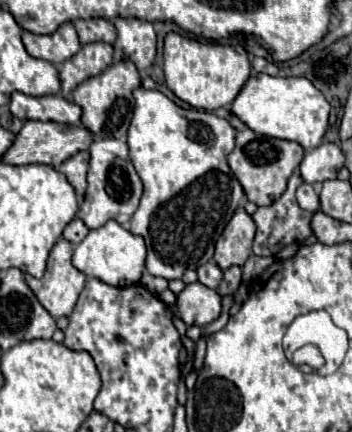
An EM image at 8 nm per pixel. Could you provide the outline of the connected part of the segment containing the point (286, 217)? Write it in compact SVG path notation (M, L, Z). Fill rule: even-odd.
M294 171L290 181L288 181L288 189L282 193L280 199L276 199L272 205L268 207L258 207L258 211L252 215L252 219L256 221L256 237L254 237L254 255L260 255L260 257L274 257L278 255L286 245L294 243L294 241L304 241L306 237L312 235L312 229L310 229L310 219L312 219L312 213L310 211L304 211L300 209L300 205L296 203L296 189L298 185L302 183L300 179L300 173Z

